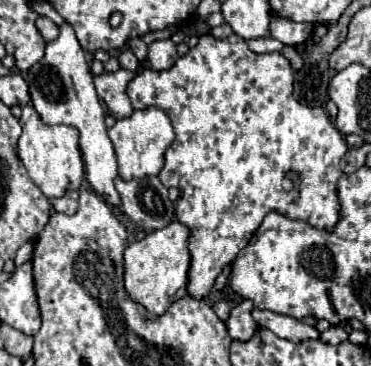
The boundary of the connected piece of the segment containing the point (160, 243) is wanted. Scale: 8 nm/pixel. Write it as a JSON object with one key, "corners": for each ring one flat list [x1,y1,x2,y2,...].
{"corners":[[174,220,166,228,150,232,144,240,132,242,124,250,126,292,132,300,140,302,152,314,158,314,158,316,164,314,170,308,170,304,174,304,176,300,188,294,186,292,188,270,190,270,188,240,190,240,190,228]]}

